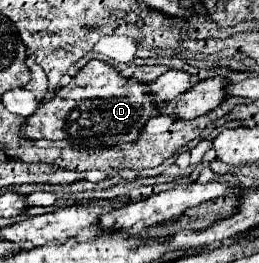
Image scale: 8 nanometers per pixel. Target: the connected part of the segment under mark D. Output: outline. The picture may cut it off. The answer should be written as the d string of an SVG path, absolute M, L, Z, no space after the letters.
M92 59L68 83L58 89L54 99L42 103L32 117L26 119L22 135L28 139L68 141L74 147L116 147L138 139L148 119L156 117L158 105L148 99L150 87L136 79L126 79L112 65Z

